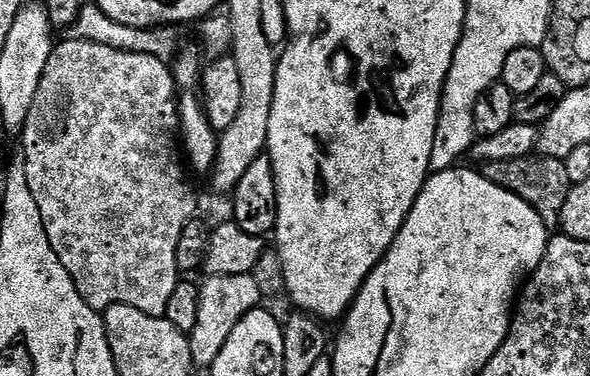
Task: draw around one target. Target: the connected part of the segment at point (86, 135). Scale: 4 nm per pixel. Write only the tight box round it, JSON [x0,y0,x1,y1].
[20,40,199,318]

